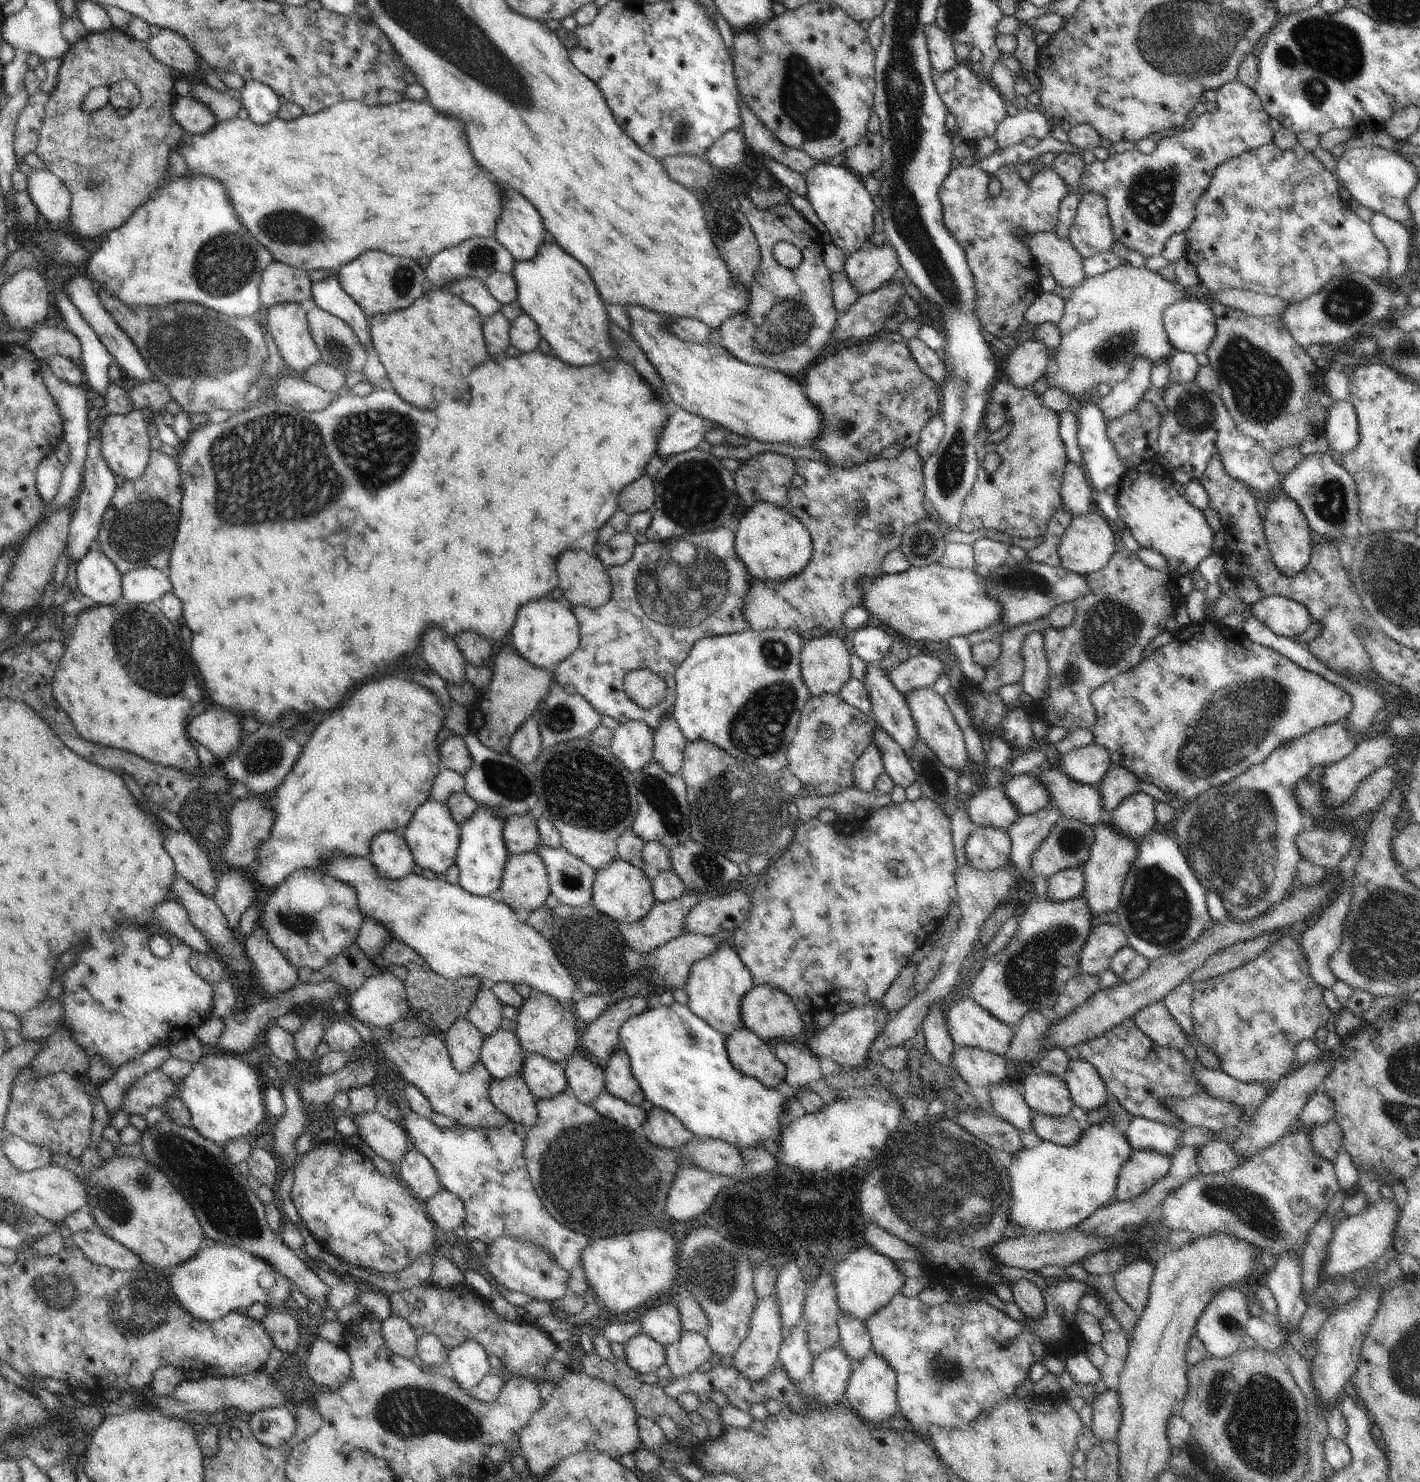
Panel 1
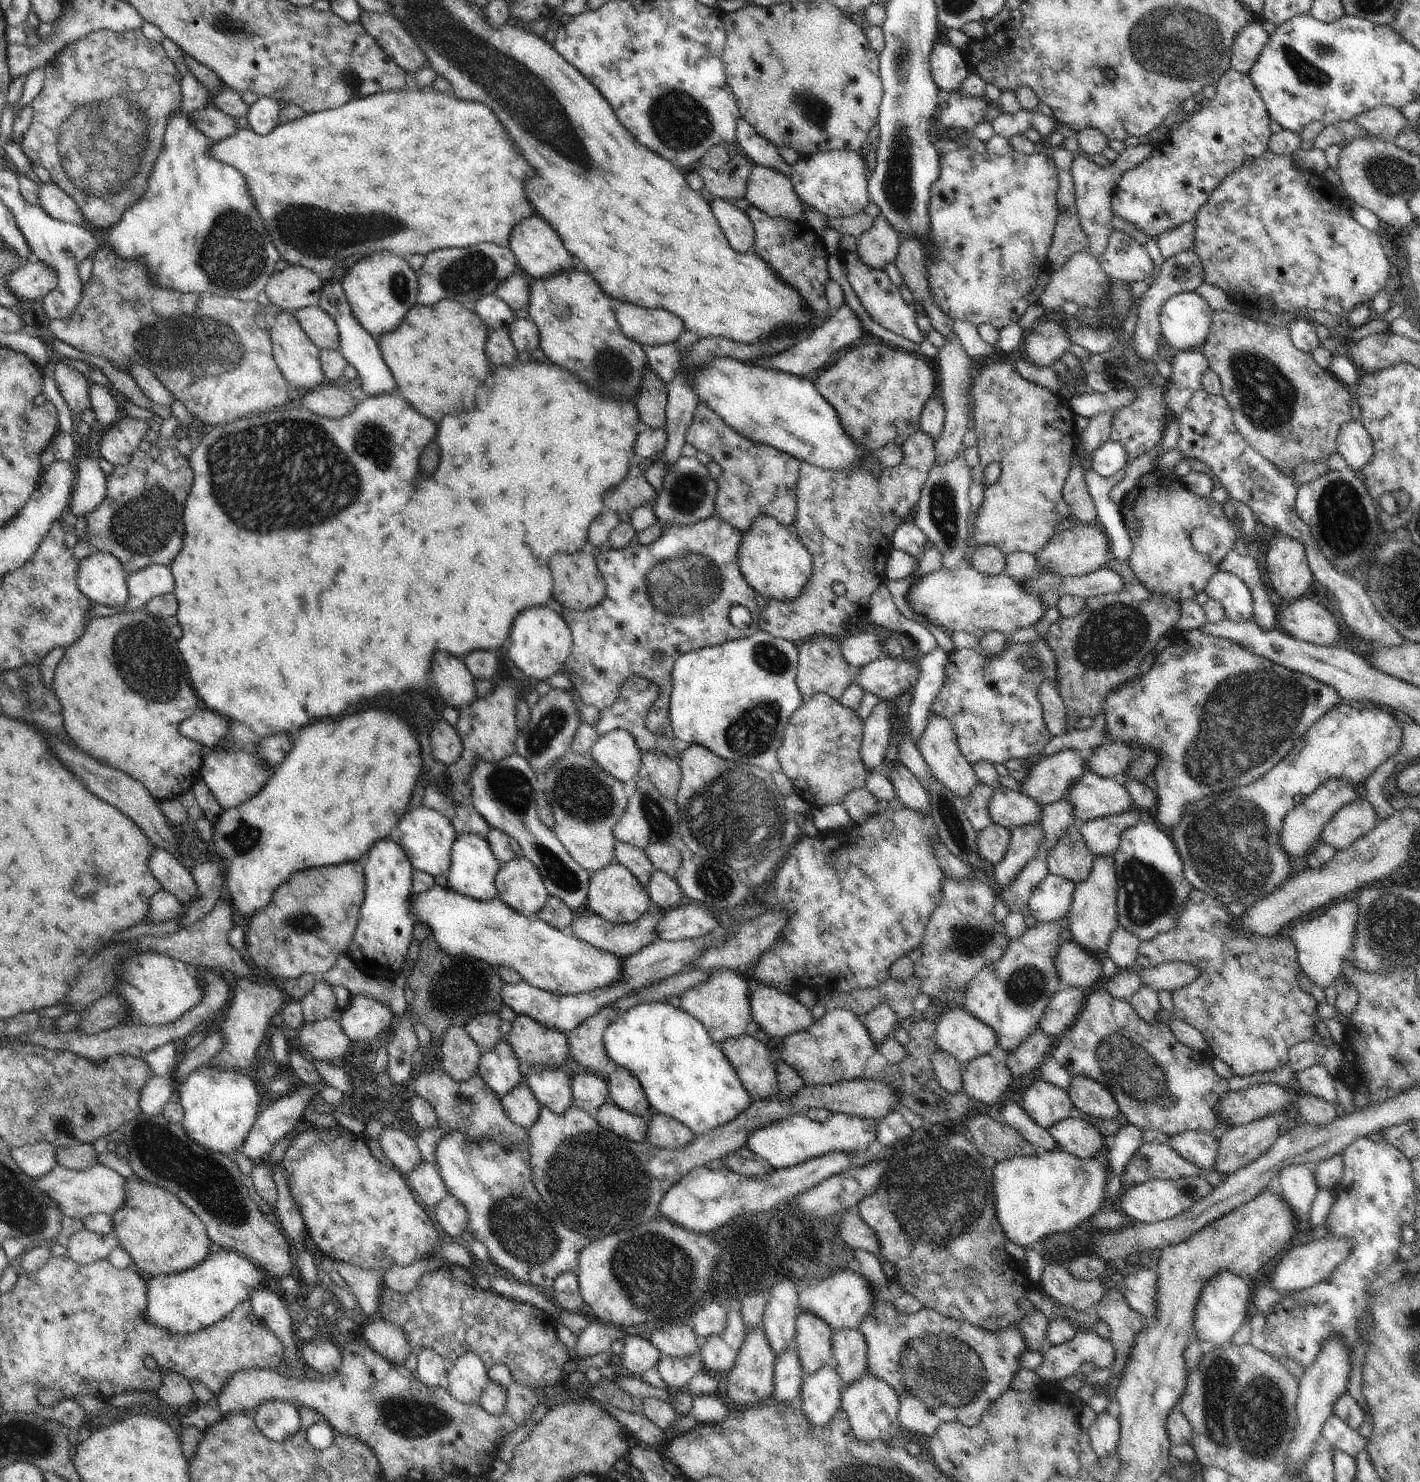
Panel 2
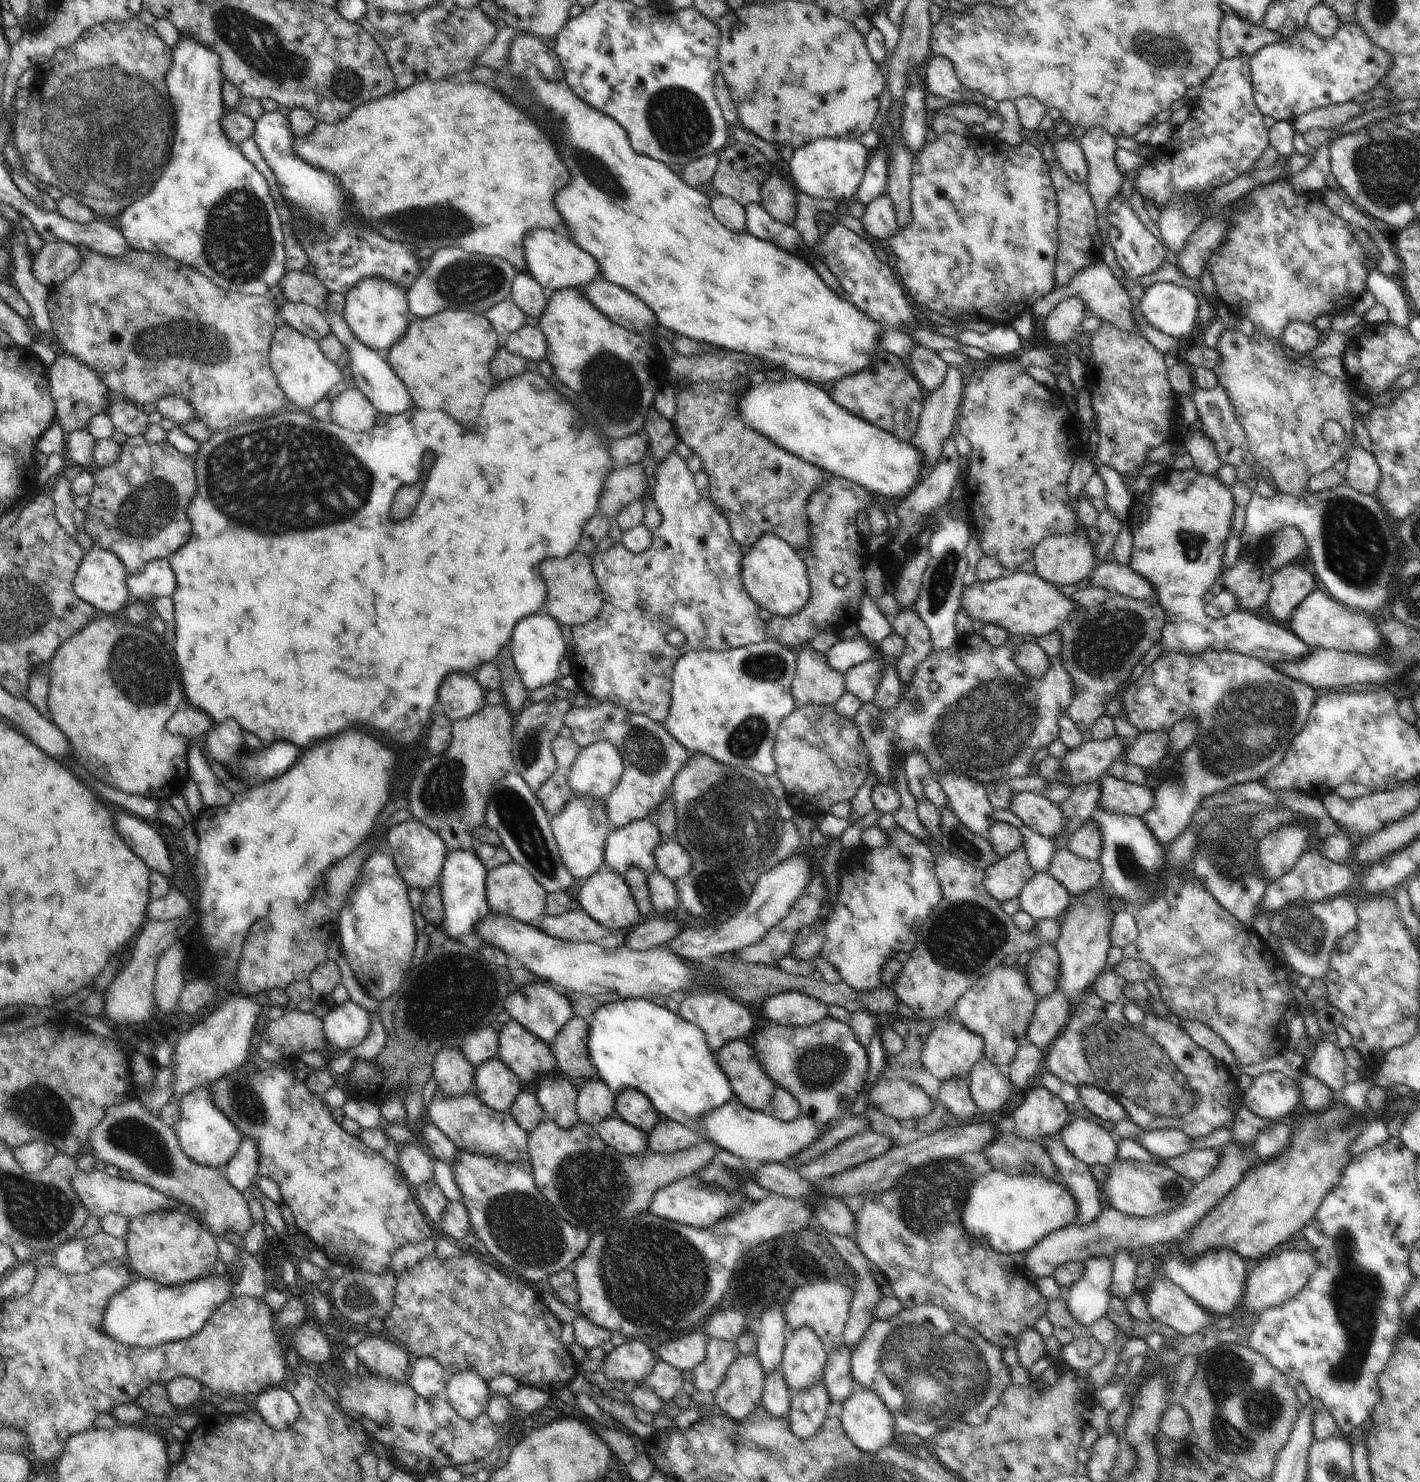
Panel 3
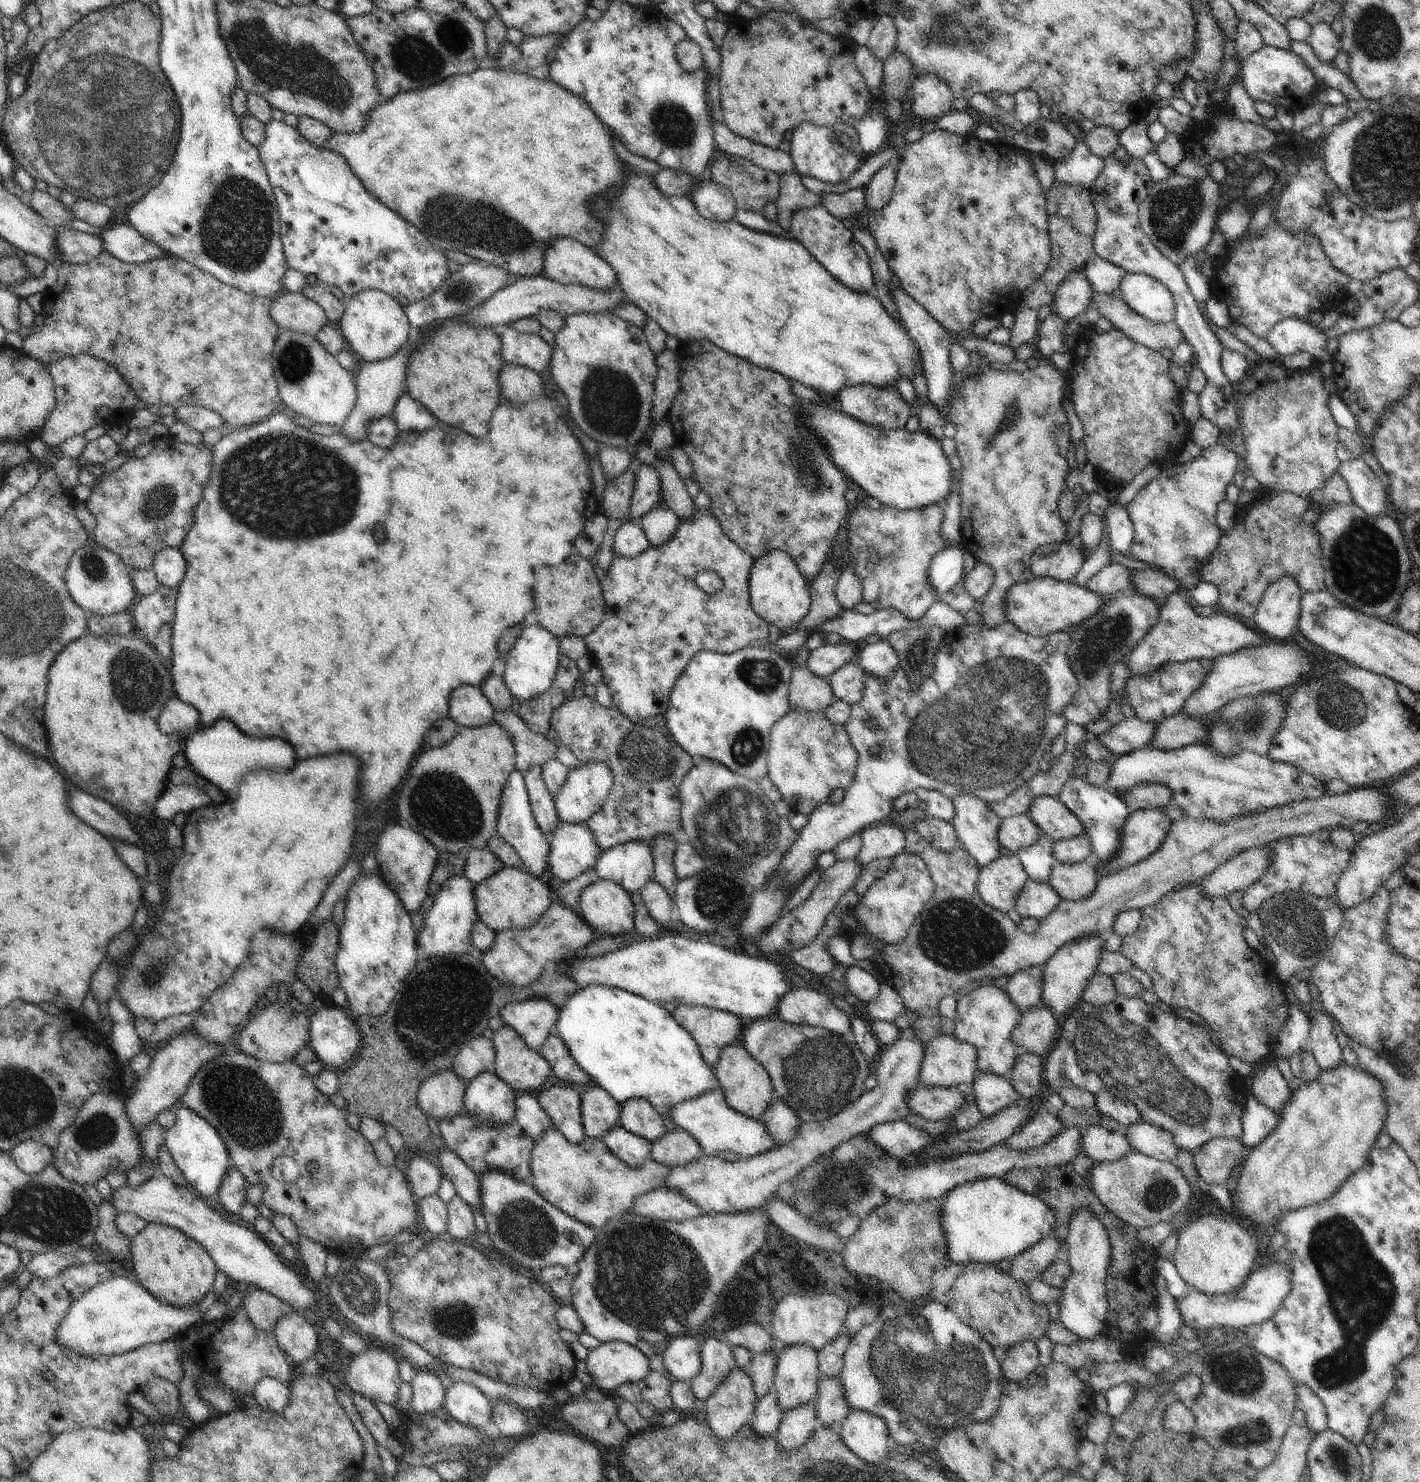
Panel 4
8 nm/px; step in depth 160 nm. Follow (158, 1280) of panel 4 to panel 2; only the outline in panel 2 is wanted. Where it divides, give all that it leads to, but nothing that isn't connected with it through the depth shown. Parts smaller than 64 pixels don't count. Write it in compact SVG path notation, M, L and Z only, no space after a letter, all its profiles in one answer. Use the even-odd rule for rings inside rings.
M126 1179L125 1201L110 1216L120 1246L130 1254L133 1266L147 1277L172 1274L198 1266L210 1255L205 1224L169 1190L145 1180Z

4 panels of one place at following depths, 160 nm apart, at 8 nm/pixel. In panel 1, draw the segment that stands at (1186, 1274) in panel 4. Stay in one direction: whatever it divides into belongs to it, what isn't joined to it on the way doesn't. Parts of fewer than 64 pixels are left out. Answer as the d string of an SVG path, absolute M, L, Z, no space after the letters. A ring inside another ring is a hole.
M1242 1286L1224 1288L1205 1306L1195 1326L1195 1335L1204 1343L1209 1356L1228 1359L1243 1347L1250 1317L1248 1292Z

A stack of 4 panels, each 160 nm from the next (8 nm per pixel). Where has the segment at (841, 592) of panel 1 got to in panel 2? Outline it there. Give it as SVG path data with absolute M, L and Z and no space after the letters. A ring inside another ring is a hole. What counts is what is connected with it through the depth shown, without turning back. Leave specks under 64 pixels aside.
M922 431L913 434L902 446L902 451L902 461L894 468L882 467L879 478L858 468L827 469L802 461L796 485L797 511L791 525L813 556L813 571L796 598L787 601L767 599L768 606L759 612L760 630L799 645L816 636L842 638L845 636L845 620L849 616L866 613L869 600L886 578L885 564L893 549L892 537L916 513L922 487L936 460L935 440Z

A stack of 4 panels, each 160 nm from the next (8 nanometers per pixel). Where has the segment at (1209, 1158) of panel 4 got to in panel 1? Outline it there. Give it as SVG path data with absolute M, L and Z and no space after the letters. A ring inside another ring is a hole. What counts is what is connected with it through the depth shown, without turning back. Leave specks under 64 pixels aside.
M1134 1150L1120 1171L1114 1200L1136 1200L1168 1174L1171 1162L1172 1159L1159 1153Z

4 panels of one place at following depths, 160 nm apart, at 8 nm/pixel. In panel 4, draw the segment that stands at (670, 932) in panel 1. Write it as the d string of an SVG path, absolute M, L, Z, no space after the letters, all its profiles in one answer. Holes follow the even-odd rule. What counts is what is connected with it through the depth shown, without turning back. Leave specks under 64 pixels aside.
M551 903L540 920L530 928L503 930L495 934L491 949L483 954L484 966L503 985L530 985L544 972L548 963L560 963L593 942L595 930L571 907Z

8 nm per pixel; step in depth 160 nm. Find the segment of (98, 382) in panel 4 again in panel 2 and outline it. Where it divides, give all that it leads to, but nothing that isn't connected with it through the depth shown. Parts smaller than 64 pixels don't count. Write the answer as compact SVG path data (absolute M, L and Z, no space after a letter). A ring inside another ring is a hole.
M64 360L55 364L53 372L58 390L66 399L72 412L82 414L84 410L91 406L90 400L90 380L88 380L75 367L67 364Z

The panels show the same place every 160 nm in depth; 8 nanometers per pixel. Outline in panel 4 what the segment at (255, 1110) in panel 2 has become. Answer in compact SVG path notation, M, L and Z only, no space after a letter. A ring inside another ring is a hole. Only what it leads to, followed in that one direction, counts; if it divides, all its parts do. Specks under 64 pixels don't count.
M184 1104L177 1105L176 1114L176 1124L164 1134L164 1145L186 1180L204 1197L215 1197L222 1180L230 1171L228 1147L221 1132L218 1132L218 1129L209 1120L197 1115Z

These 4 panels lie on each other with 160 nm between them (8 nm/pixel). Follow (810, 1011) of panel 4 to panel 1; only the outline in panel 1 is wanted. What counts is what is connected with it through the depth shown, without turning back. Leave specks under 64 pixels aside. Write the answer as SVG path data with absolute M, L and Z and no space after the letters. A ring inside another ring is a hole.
M768 985L753 986L743 996L740 1010L743 1026L767 1043L794 1040L804 1031L804 1022L794 1001L784 992Z

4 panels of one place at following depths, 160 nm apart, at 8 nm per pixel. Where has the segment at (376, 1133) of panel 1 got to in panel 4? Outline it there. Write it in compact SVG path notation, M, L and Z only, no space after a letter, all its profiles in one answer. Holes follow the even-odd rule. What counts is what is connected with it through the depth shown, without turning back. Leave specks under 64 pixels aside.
M412 1158L407 1173L409 1187L417 1201L438 1193L443 1172L426 1158Z

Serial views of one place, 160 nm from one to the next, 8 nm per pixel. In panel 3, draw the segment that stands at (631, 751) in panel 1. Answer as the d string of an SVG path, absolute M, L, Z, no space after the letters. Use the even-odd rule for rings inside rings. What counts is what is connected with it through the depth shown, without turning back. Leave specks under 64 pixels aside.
M609 740L595 742L581 749L574 761L568 778L570 792L606 799L619 785L623 770L618 747Z

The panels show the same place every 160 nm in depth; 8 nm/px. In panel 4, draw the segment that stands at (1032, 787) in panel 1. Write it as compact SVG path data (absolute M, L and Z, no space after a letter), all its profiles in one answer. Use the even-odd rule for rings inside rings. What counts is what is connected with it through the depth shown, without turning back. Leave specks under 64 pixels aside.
M1136 717L1125 718L1098 738L1110 753L1121 757L1148 746L1156 727Z

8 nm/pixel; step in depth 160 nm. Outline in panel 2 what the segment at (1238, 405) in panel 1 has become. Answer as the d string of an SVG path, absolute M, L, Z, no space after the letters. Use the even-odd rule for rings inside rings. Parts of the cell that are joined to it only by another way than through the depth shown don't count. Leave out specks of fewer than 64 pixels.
M1212 312L1203 355L1221 380L1221 395L1233 410L1233 421L1245 441L1293 480L1295 468L1306 461L1324 461L1337 452L1338 429L1352 419L1351 394L1328 370L1320 368L1312 354L1300 350L1290 336L1290 327L1254 321L1240 312Z

